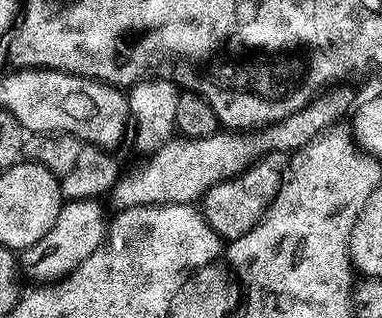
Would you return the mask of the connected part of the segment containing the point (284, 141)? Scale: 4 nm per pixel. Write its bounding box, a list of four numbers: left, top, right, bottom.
[111,97,341,208]

